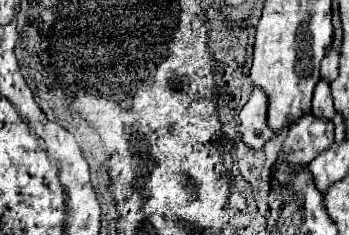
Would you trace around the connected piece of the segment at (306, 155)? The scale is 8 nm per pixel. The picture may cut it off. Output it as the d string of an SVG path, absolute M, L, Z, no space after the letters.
M307 113L303 117L299 117L297 121L291 123L289 135L283 143L279 161L275 163L275 169L283 163L283 161L291 161L295 167L307 165L309 161L313 161L321 151L329 149L329 145L333 143L333 121L327 121L327 131L321 137L313 137L307 129L313 123L315 115Z

